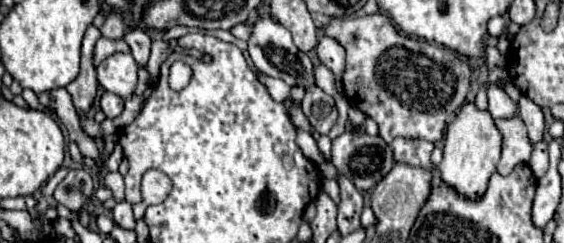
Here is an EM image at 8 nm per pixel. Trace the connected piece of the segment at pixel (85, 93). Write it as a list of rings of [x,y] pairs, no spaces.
[[[90,26],[84,34],[84,40],[82,40],[82,68],[80,68],[80,74],[74,82],[70,82],[66,86],[66,90],[70,92],[70,96],[74,100],[78,116],[82,116],[90,110],[90,106],[94,102],[94,96],[96,96],[96,90],[98,90],[96,70],[92,66],[92,48],[94,48],[98,38],[100,38],[100,30],[96,26]]]

